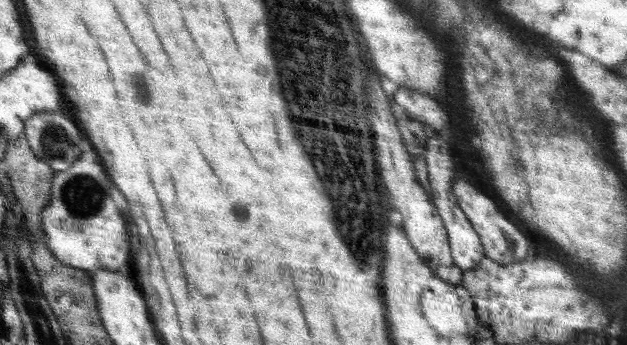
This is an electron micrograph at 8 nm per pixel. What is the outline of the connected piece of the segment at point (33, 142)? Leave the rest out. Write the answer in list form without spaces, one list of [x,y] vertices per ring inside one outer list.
[[[42,111],[33,114],[25,122],[24,135],[34,155],[50,166],[55,172],[70,169],[86,149],[85,137],[80,127],[60,111]]]

